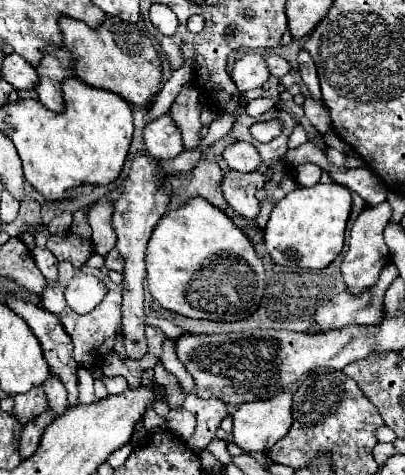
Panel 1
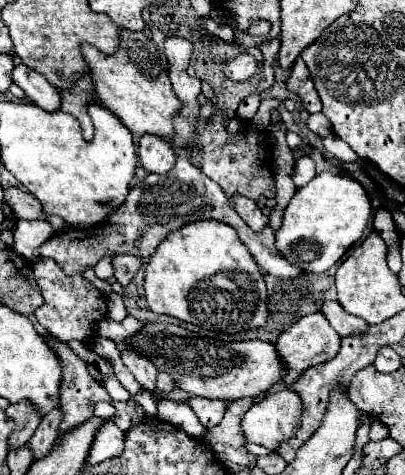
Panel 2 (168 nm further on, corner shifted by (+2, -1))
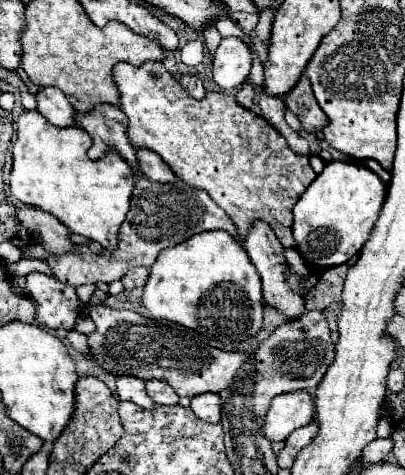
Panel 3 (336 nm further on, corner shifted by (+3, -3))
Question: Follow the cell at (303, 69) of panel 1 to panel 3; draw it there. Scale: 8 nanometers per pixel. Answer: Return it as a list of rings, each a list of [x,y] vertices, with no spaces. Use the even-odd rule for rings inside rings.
[[[301,75],[299,83],[285,95],[285,105],[299,117],[301,125],[309,133],[315,133],[317,129],[323,129],[327,125],[327,117],[313,95],[307,75]]]

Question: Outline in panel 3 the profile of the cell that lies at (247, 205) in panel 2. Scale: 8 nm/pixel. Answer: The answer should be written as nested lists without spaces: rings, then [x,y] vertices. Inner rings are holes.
[[[257,221],[249,227],[249,233],[247,233],[247,239],[241,243],[245,247],[245,251],[249,253],[251,257],[251,263],[257,267],[259,275],[261,275],[261,281],[263,281],[263,299],[267,305],[273,305],[277,307],[279,311],[283,311],[283,315],[287,315],[289,319],[297,319],[303,315],[305,311],[305,299],[301,295],[295,295],[287,283],[285,283],[285,255],[283,255],[283,247],[279,243],[279,239],[275,237],[275,233],[271,231],[271,227],[263,221]]]

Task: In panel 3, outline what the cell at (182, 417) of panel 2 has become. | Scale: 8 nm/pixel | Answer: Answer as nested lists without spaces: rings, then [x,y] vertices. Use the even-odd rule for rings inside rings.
[[[121,375],[115,377],[115,385],[117,385],[117,395],[121,401],[133,401],[143,409],[153,409],[157,403],[153,403],[145,391],[145,383],[143,379],[135,379],[131,375]]]

